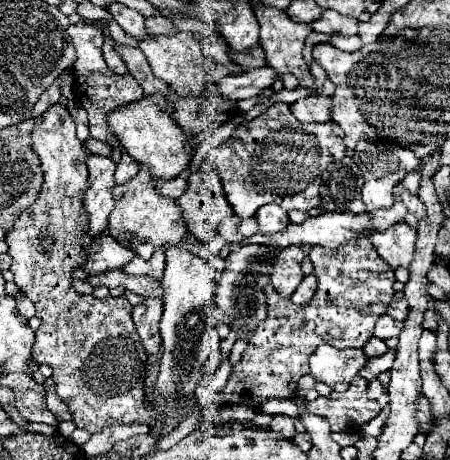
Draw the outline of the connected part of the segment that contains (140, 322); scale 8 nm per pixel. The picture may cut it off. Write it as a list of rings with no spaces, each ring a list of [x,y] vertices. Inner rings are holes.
[[[151,297],[145,299],[143,305],[137,305],[133,309],[133,321],[135,321],[137,333],[149,355],[161,351],[161,335],[159,335],[161,313],[163,313],[163,301],[151,299]]]

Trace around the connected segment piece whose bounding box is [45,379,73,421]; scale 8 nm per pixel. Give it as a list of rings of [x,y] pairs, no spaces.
[[[45,379],[45,393],[47,393],[47,407],[49,407],[49,411],[51,411],[59,421],[71,421],[73,415],[71,415],[67,403],[57,397],[53,379]]]

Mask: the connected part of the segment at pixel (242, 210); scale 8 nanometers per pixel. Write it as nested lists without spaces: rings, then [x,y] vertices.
[[[275,103],[265,113],[255,117],[253,121],[247,121],[241,127],[237,127],[233,137],[229,141],[225,141],[221,147],[211,149],[203,163],[213,163],[213,169],[217,171],[217,175],[223,181],[227,201],[233,207],[235,215],[241,219],[253,217],[255,211],[267,203],[277,203],[285,211],[291,211],[291,209],[309,211],[321,203],[319,185],[321,185],[321,173],[325,171],[327,163],[341,161],[345,157],[343,137],[345,137],[345,133],[337,123],[327,123],[327,133],[319,133],[319,135],[305,133],[303,123],[299,123],[295,119],[289,105]]]

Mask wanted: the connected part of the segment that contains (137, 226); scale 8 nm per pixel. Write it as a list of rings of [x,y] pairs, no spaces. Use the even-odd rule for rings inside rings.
[[[145,167],[125,185],[113,187],[115,209],[109,215],[109,235],[123,247],[133,249],[139,257],[151,259],[155,249],[163,245],[177,245],[187,235],[187,225],[181,219],[181,209],[169,197],[157,193],[153,177]]]

